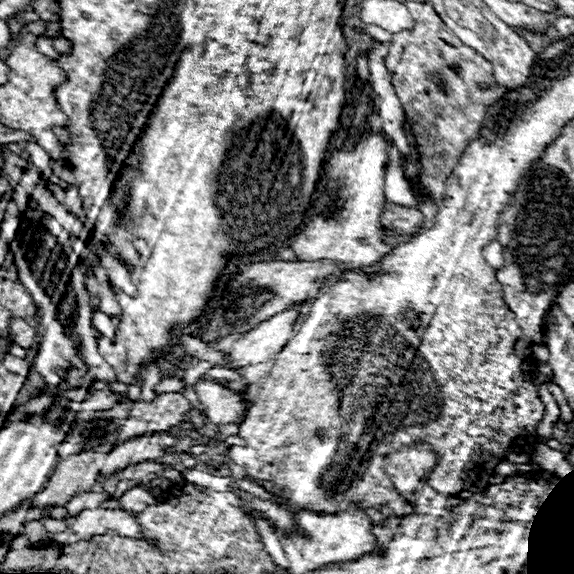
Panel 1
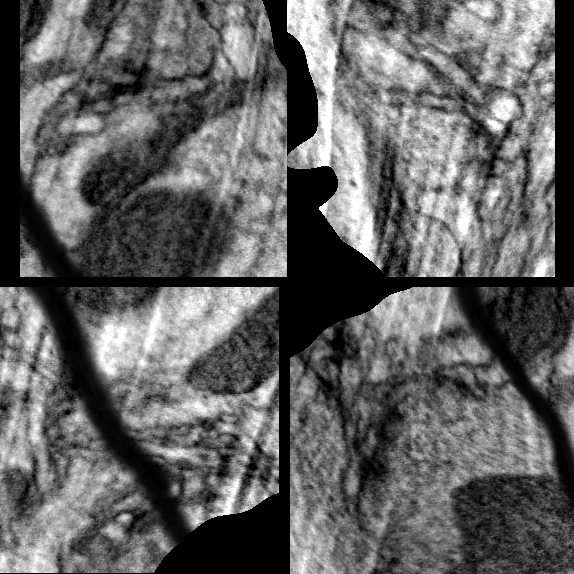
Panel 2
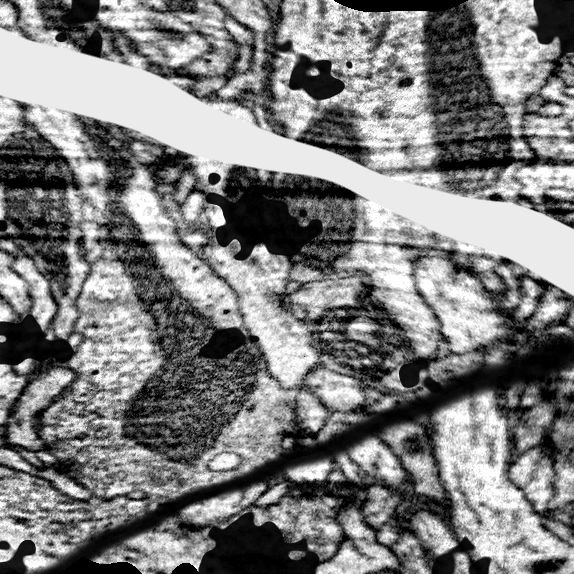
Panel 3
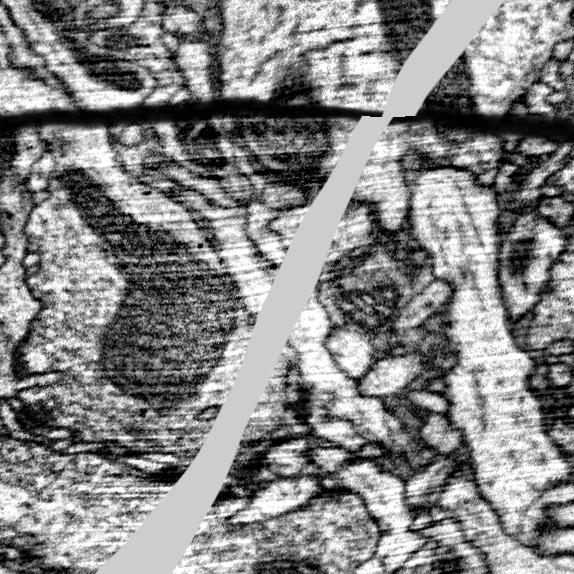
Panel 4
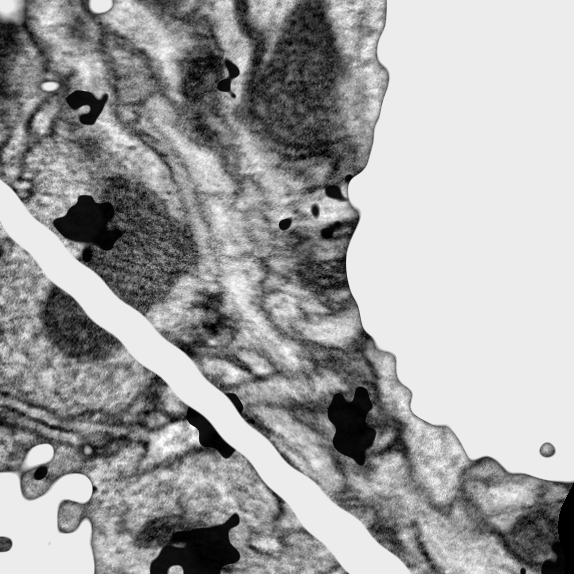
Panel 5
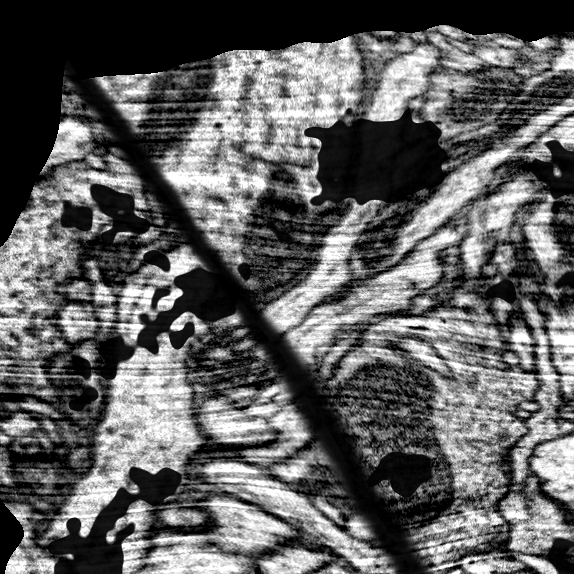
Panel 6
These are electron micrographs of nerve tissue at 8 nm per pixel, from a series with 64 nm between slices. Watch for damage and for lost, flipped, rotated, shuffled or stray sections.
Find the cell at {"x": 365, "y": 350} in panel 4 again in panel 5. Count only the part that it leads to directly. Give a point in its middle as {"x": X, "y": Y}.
{"x": 281, "y": 305}

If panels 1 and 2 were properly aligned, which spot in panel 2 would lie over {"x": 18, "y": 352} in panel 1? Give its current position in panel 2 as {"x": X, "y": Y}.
{"x": 124, "y": 517}

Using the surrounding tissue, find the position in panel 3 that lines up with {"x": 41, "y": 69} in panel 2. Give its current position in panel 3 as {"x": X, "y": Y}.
{"x": 113, "y": 189}

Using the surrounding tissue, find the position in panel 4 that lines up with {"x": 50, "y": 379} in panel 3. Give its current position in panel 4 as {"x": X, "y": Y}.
{"x": 9, "y": 308}

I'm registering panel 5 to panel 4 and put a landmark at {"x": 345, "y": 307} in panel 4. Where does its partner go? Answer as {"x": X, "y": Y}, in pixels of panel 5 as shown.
{"x": 293, "y": 266}

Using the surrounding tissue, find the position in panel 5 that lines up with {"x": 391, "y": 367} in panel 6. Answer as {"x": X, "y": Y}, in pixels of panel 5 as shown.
{"x": 134, "y": 194}

